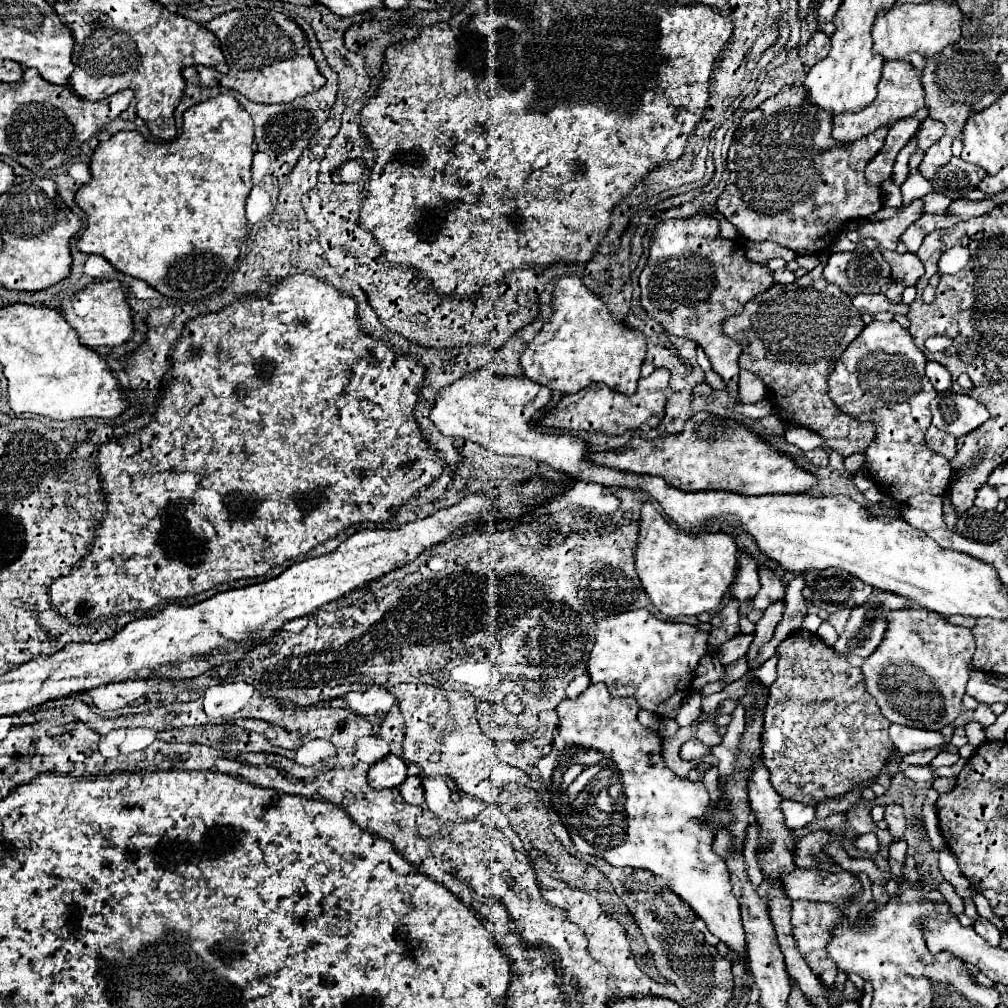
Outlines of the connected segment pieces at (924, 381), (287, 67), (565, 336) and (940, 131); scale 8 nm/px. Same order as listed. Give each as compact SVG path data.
M874 319L848 345L848 349L836 361L836 369L828 379L828 385L830 385L828 395L840 409L846 409L846 413L858 421L872 421L878 427L878 435L864 451L864 455L866 455L864 471L870 475L870 479L876 483L876 487L880 487L880 491L884 491L884 495L888 495L890 499L894 499L898 503L908 501L908 497L912 497L916 493L942 495L948 487L950 473L952 473L950 461L946 457L934 453L932 449L928 449L926 441L924 441L924 433L930 427L930 419L932 419L928 405L938 395L936 389L932 387L932 383L928 381L928 377L924 375L924 365L926 365L926 357L912 341L912 335L908 333L908 329L904 329L898 321Z
M262 7L234 9L212 19L208 29L220 39L222 53L230 67L226 75L220 75L224 87L238 91L246 99L256 103L290 103L324 85L306 37L300 27L282 13Z
M562 277L554 289L554 313L542 331L532 339L526 351L520 357L522 371L528 379L564 395L576 393L590 383L606 383L610 389L632 395L638 387L640 367L646 355L646 337L638 329L626 327L624 321L618 321L608 313L608 307L582 283L580 277Z
M926 117L924 123L922 123L922 129L920 129L920 133L918 133L918 147L920 147L922 151L926 151L926 149L928 149L930 145L934 145L942 135L944 135L944 123Z

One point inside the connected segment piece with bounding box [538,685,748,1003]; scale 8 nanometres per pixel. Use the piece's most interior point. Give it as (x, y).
(648, 817)

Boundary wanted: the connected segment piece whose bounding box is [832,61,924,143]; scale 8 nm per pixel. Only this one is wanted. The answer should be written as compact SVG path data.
M886 61L882 69L882 79L878 83L878 97L874 99L874 103L862 109L860 113L836 115L832 137L840 143L852 143L852 141L858 141L860 137L874 133L880 127L890 127L900 119L914 117L920 113L920 109L924 109L924 93L922 93L920 75L916 73L916 69L908 61Z

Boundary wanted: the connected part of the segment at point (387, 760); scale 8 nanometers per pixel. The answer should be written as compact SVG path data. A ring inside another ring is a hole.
M388 755L382 761L374 763L368 771L368 785L374 789L390 789L390 787L400 787L406 779L406 763L404 759L396 755Z

